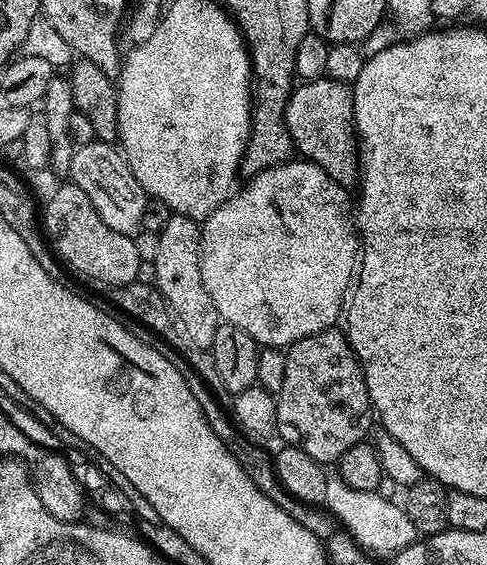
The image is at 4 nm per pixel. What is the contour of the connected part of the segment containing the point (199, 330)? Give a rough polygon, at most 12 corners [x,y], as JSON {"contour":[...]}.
{"contour":[[170,216],[155,284],[212,350],[219,318],[201,278],[201,225]]}

